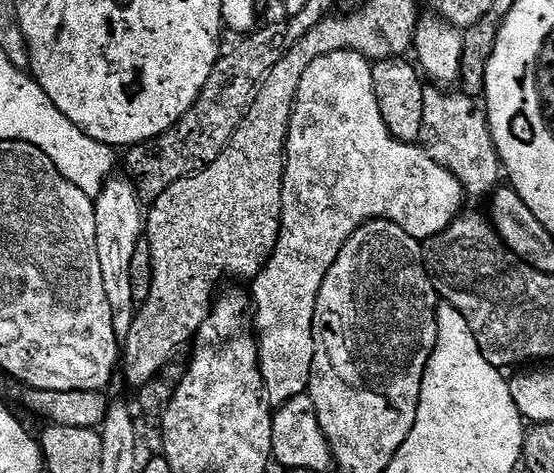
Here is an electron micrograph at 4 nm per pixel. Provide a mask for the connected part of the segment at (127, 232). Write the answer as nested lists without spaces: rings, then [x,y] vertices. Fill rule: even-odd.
[[[122,175],[111,176],[110,180],[106,182],[105,187],[100,191],[98,197],[93,198],[93,203],[94,214],[96,215],[96,255],[100,255],[100,275],[104,275],[104,295],[108,295],[108,303],[112,309],[112,331],[117,335],[117,337],[124,339],[132,327],[134,314],[136,312],[136,303],[132,299],[132,275],[130,272],[132,271],[132,255],[136,255],[136,245],[138,241],[143,240],[144,237],[144,205],[138,196],[138,192],[134,190],[133,181]]]

